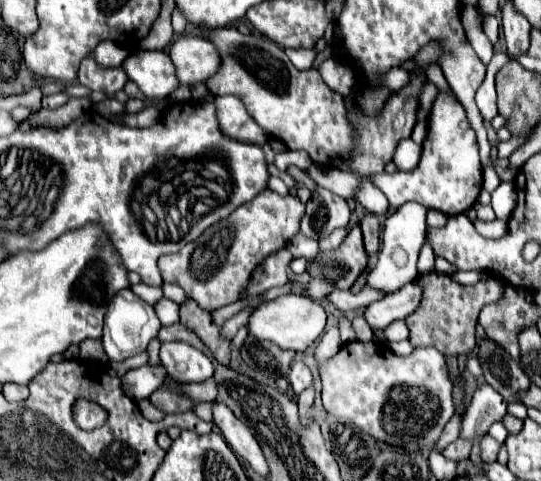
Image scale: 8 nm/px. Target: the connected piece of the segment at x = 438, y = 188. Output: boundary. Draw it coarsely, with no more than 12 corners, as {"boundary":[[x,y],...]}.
{"boundary":[[439,92],[419,166],[371,182],[391,208],[447,216],[475,204],[483,176],[463,104]]}

